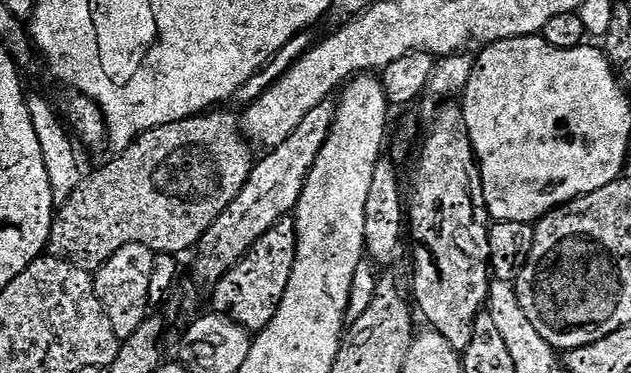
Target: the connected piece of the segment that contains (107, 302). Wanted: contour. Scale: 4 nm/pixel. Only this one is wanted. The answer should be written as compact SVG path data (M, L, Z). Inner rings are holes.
M124 244L120 252L113 254L101 268L93 271L94 291L108 320L112 320L112 332L116 332L119 340L132 336L132 332L136 332L136 328L140 328L151 313L152 300L148 296L148 288L152 285L154 255L154 251L144 244Z

